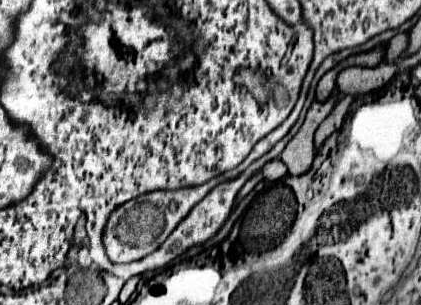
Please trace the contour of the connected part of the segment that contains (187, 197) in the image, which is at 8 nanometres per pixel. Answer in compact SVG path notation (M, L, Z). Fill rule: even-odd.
M289 116L277 130L273 130L261 142L257 142L255 148L251 150L251 154L235 170L229 170L225 174L219 174L213 180L209 180L207 184L193 186L193 188L181 188L181 190L173 190L173 192L171 190L165 190L165 192L149 192L149 194L137 196L137 198L125 202L123 206L119 206L111 214L111 218L109 218L107 226L105 226L105 234L103 234L103 244L105 244L105 250L107 250L109 260L115 262L115 264L135 262L135 260L141 260L141 258L149 256L153 250L161 248L161 244L165 242L165 238L169 238L169 234L179 226L179 222L185 218L185 214L189 214L189 210L193 210L193 206L197 202L201 202L201 198L205 198L205 194L209 194L209 190L213 190L221 182L227 182L227 180L237 178L249 164L253 164L257 158L261 158L265 152L269 152L293 128L293 124L297 122L297 118L299 116Z

